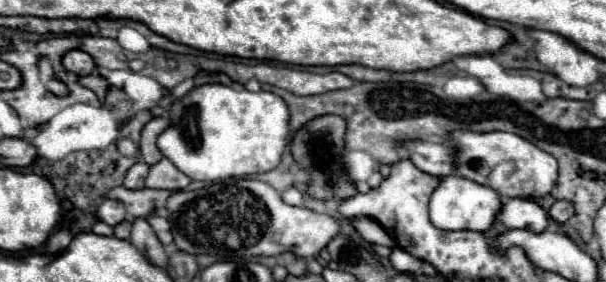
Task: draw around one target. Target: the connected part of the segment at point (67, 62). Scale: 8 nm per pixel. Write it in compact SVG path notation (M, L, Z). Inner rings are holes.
M69 51L65 57L63 57L63 67L75 75L91 75L95 71L95 63L91 59L89 53L85 51Z

